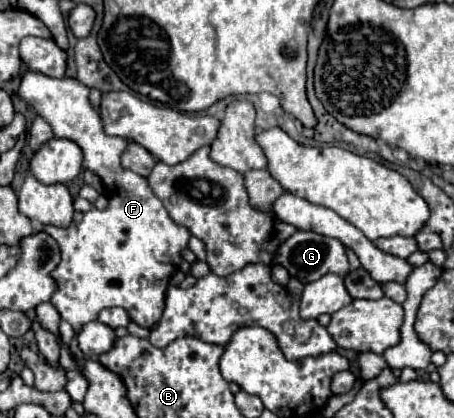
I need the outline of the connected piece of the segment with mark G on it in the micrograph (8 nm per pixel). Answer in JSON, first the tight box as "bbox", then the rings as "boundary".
{"bbox":[271,231,349,285],"boundary":[[[313,231],[293,233],[285,243],[281,243],[277,253],[273,255],[271,265],[285,267],[289,271],[289,275],[297,277],[303,285],[311,283],[311,281],[317,281],[327,273],[335,273],[339,277],[345,277],[349,273],[349,261],[347,261],[347,253],[345,253],[343,243],[339,243],[337,239],[331,239],[331,237],[317,235]]]}

